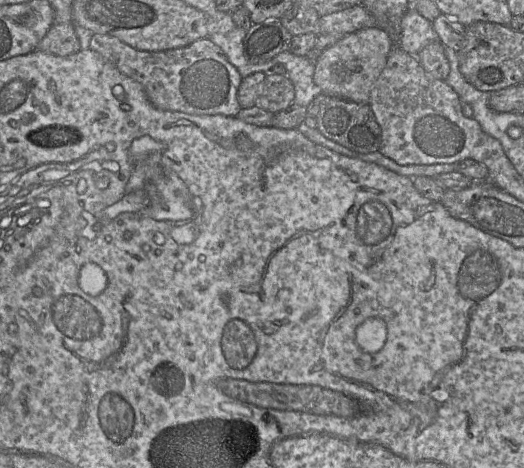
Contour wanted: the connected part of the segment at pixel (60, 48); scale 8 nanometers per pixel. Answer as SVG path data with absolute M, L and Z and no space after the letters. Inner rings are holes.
M72 22L53 24L37 46L37 50L56 56L68 56L81 50Z

